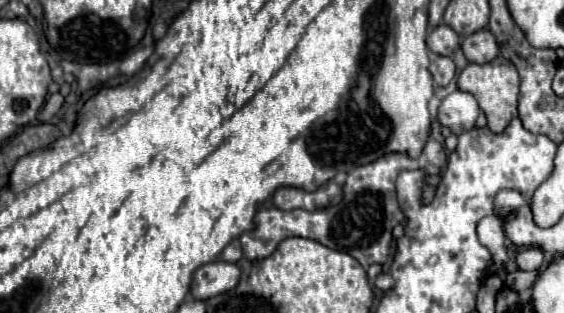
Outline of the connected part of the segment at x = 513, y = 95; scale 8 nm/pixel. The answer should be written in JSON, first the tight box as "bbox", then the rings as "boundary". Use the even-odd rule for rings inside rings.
{"bbox":[457,59,519,133],"boundary":[[[495,59],[489,63],[469,63],[459,79],[457,85],[461,91],[473,93],[473,97],[477,97],[477,101],[481,101],[481,109],[487,115],[487,125],[489,129],[493,129],[493,133],[501,133],[509,121],[513,117],[517,117],[517,99],[519,99],[519,73],[515,69],[515,65],[507,59]]]}

